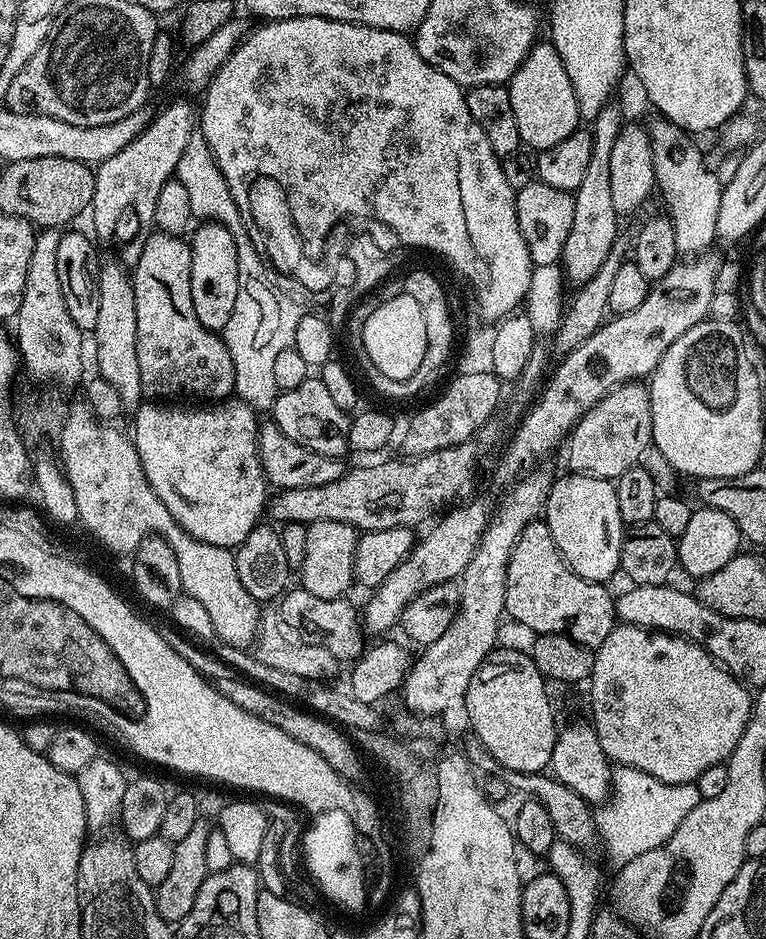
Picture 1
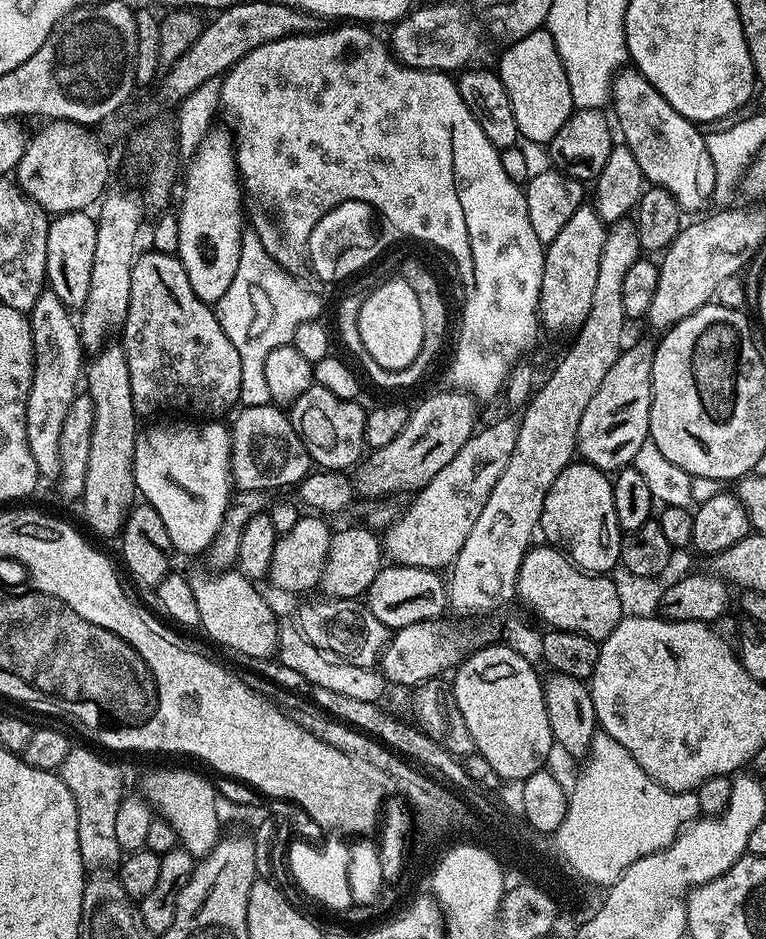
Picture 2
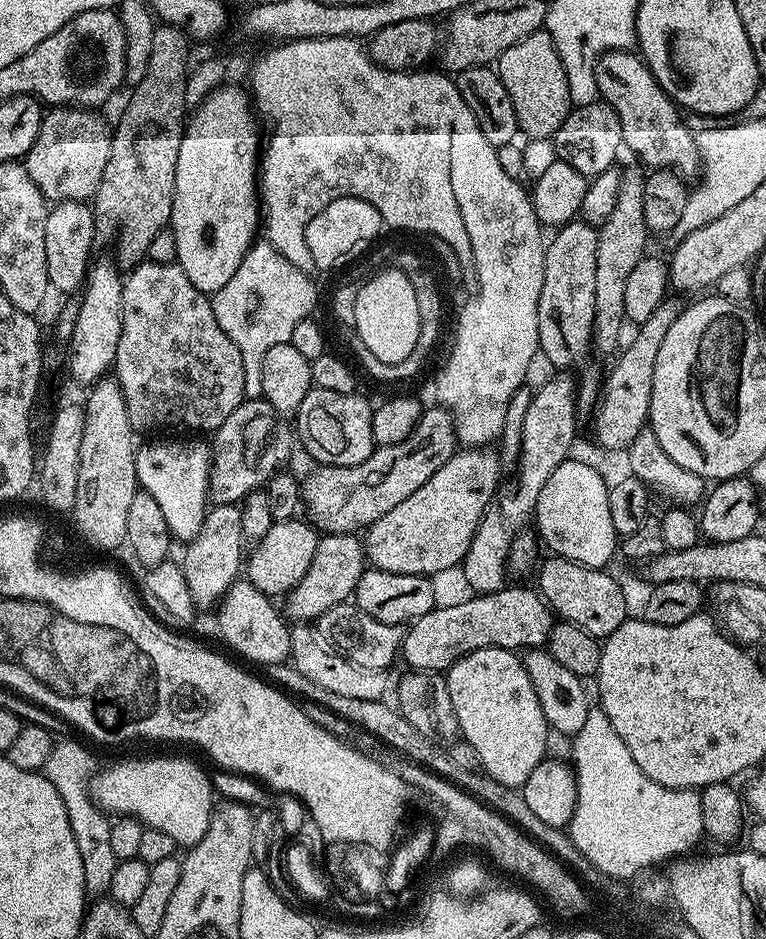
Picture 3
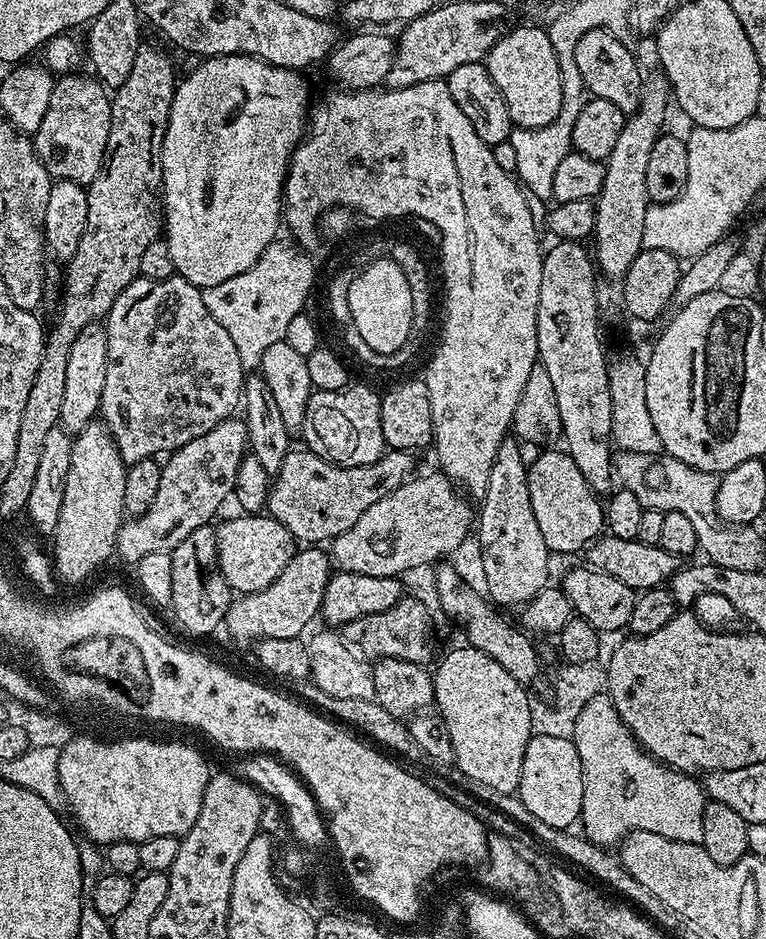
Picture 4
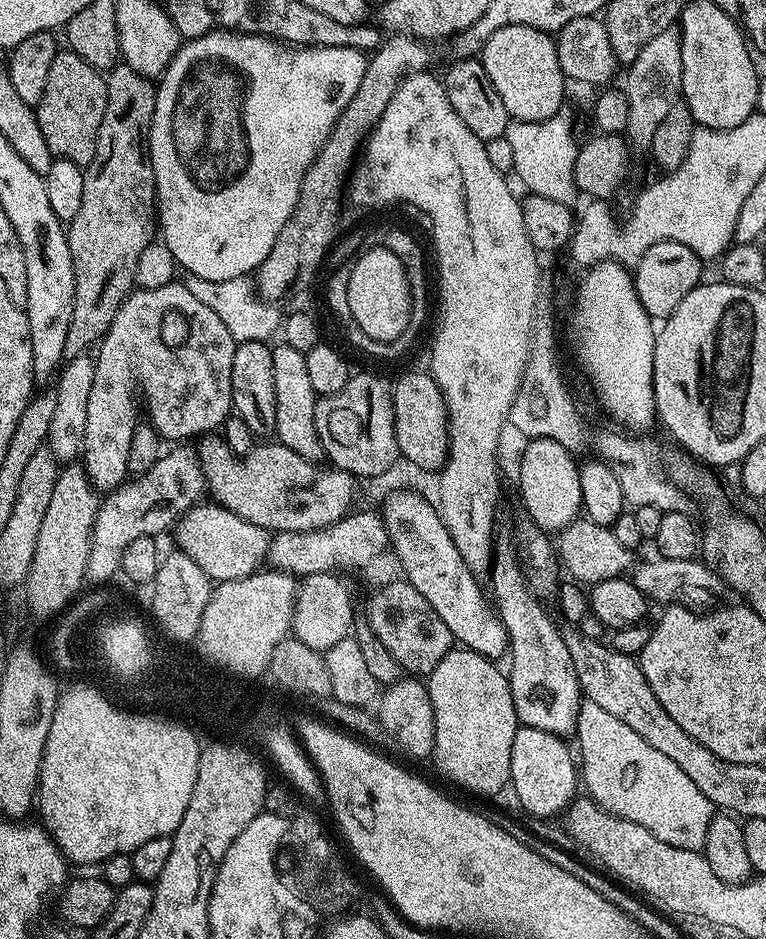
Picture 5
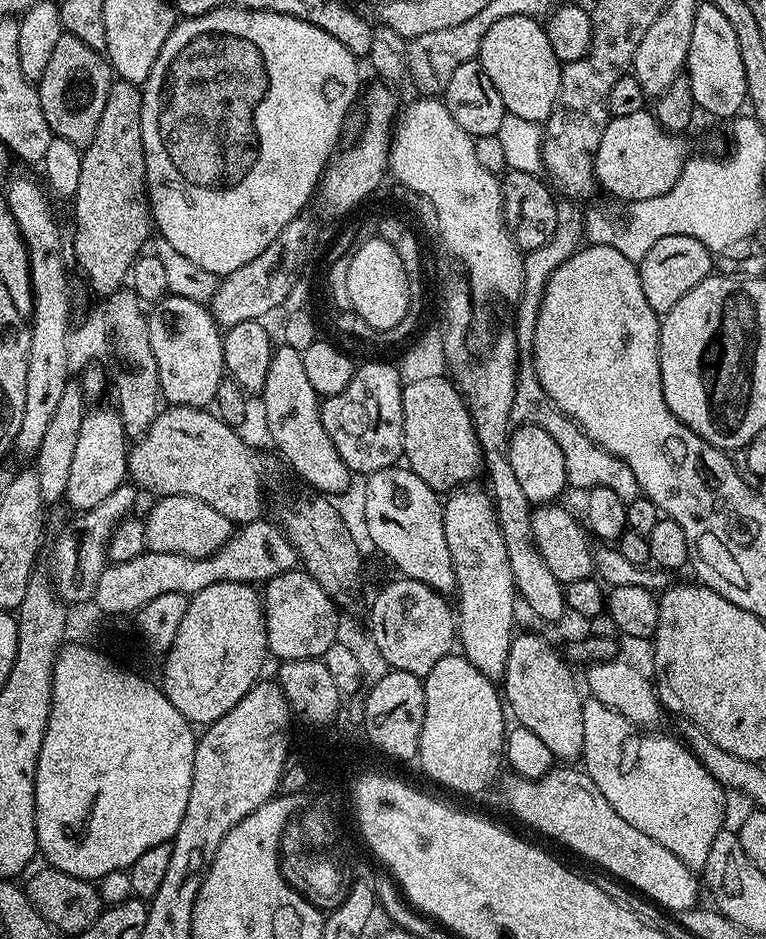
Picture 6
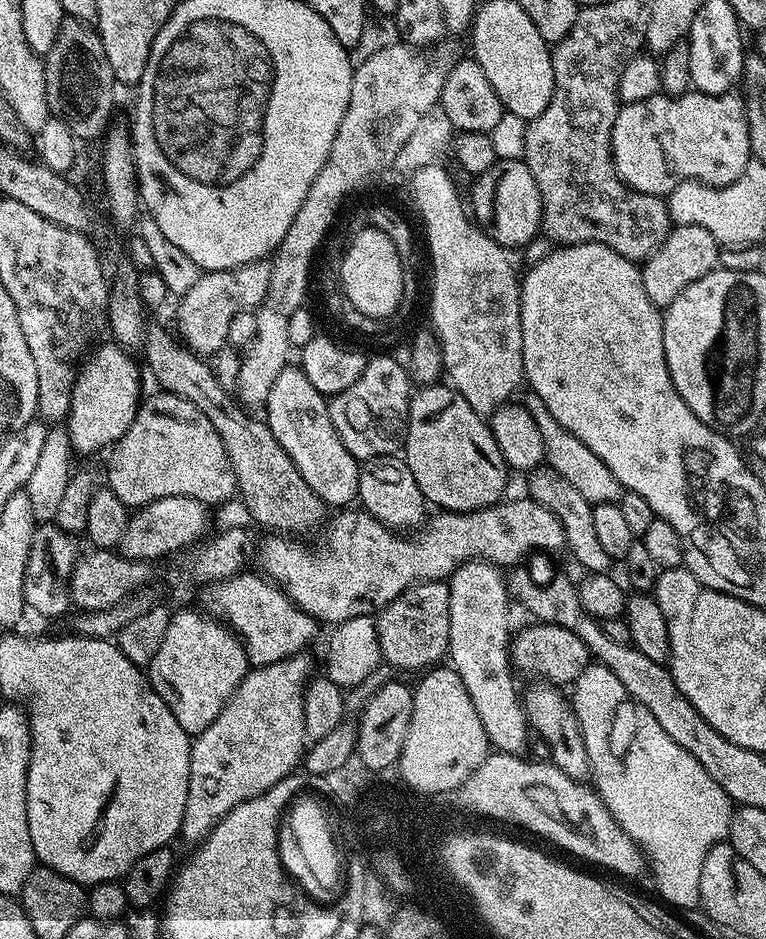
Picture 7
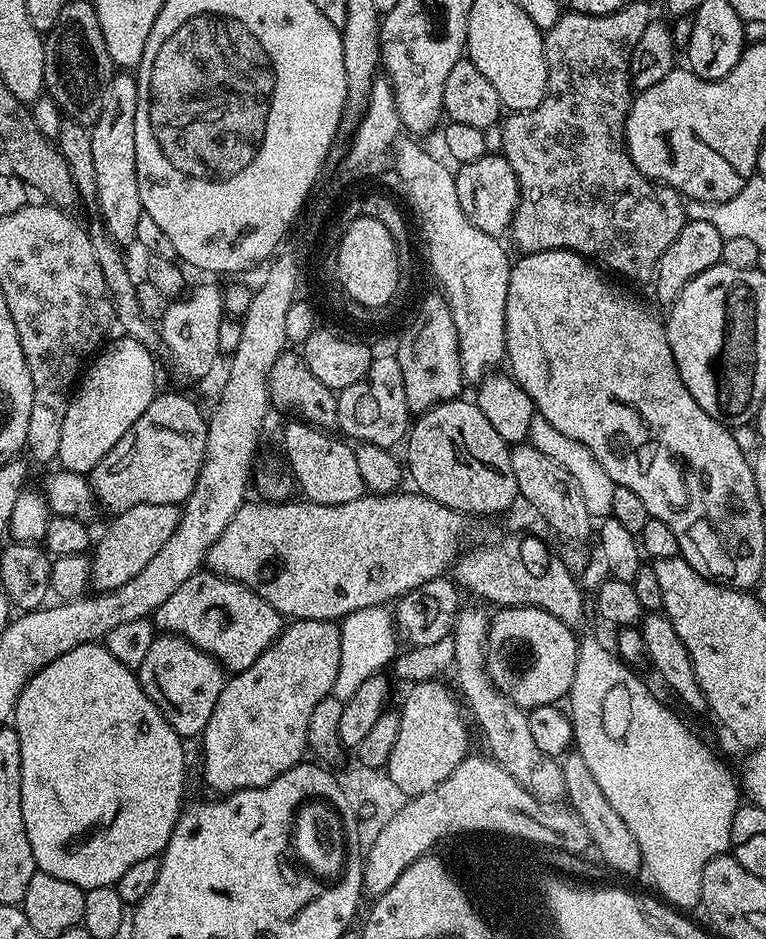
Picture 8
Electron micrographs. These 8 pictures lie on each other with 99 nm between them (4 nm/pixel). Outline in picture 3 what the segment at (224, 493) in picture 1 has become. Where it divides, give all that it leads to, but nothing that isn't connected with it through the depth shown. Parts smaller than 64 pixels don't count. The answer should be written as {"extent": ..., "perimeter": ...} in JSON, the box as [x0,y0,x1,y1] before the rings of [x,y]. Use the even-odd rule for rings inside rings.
{"extent":[136,438,212,542],"perimeter":[[[188,438],[192,440],[160,440],[157,444],[141,443],[136,450],[136,483],[143,491],[158,502],[162,510],[162,518],[166,518],[166,526],[177,541],[187,542],[193,540],[204,525],[204,515],[210,507],[208,494],[208,475],[212,473],[212,450],[203,439]]]}

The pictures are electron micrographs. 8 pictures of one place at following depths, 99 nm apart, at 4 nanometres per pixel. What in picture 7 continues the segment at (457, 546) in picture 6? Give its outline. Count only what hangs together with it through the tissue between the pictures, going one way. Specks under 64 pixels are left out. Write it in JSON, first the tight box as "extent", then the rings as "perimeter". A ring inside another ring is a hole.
{"extent":[447,560,530,755],"perimeter":[[[468,560],[447,581],[450,590],[450,642],[447,659],[462,678],[462,686],[482,718],[489,745],[495,750],[521,755],[530,729],[522,707],[522,696],[516,692],[514,669],[510,659],[508,600],[506,576],[487,560]]]}

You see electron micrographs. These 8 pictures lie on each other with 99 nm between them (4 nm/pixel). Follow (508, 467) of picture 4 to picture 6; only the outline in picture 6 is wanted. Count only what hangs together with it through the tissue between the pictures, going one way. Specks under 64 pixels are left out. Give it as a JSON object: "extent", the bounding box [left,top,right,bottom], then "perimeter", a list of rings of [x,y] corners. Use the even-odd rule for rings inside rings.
{"extent":[502,632,585,762],"perimeter":[[[524,632],[513,635],[512,645],[508,651],[508,660],[504,663],[504,675],[502,677],[502,696],[506,701],[509,713],[516,715],[515,723],[519,727],[531,730],[538,738],[538,742],[546,745],[546,750],[557,761],[572,762],[584,751],[584,702],[585,697],[580,696],[580,688],[572,677],[569,661],[563,655],[560,656],[552,649],[548,640],[535,636],[532,632]]]}

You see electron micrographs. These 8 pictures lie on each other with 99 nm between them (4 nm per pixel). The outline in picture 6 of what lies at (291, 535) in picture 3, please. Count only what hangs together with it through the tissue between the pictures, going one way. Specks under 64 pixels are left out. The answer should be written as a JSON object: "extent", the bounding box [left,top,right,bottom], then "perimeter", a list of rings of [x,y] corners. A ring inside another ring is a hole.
{"extent":[146,496,234,558],"perimeter":[[[162,496],[155,501],[157,504],[146,515],[148,525],[148,548],[154,552],[166,554],[186,554],[190,558],[206,558],[224,547],[224,543],[234,535],[234,525],[226,518],[226,514],[218,514],[214,506],[206,506],[204,500],[189,496]]]}

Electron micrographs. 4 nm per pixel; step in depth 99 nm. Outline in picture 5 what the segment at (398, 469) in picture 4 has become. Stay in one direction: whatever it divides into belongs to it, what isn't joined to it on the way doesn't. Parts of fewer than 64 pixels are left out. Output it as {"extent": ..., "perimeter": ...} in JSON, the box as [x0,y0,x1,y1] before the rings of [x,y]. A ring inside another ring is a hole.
{"extent":[198,434,357,533],"perimeter":[[[216,434],[205,435],[199,444],[198,455],[207,495],[226,510],[238,514],[238,518],[246,518],[246,522],[254,522],[269,533],[329,528],[353,511],[357,477],[340,468],[302,458],[302,454],[294,454],[290,446],[264,442],[261,448],[254,446],[241,458]]]}

